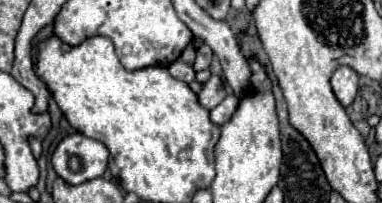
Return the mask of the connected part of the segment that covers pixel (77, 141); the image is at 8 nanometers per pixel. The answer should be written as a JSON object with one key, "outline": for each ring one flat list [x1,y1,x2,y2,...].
{"outline":[[82,133,66,135,52,155,54,171,70,185,100,177,106,171,106,161,106,145]]}

